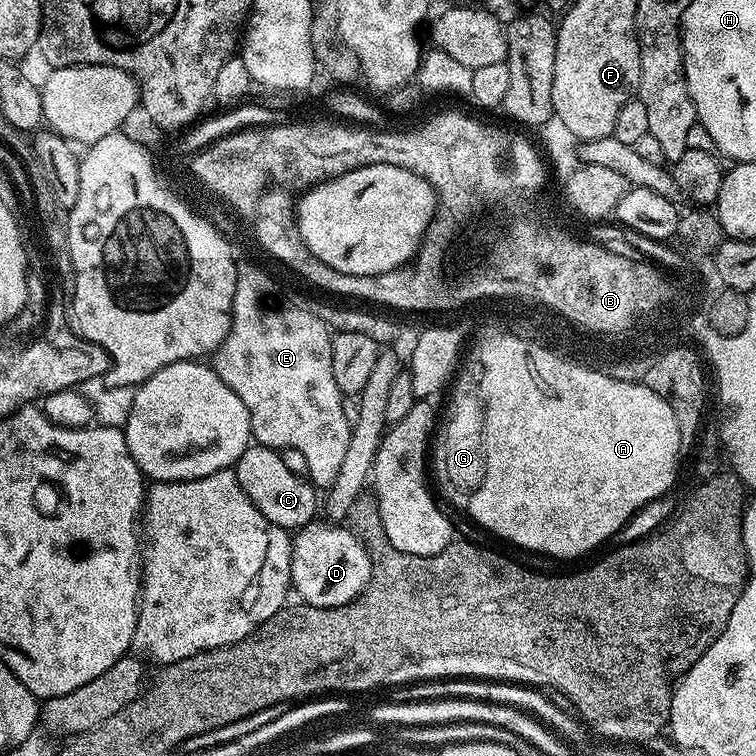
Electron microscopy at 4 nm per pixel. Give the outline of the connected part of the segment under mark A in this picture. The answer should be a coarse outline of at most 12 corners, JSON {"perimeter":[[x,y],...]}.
{"perimeter":[[485,339],[471,519],[584,556],[664,496],[654,390]]}

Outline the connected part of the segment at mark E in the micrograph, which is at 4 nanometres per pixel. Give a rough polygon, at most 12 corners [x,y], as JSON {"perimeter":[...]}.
{"perimeter":[[236,269],[211,367],[327,490],[350,446],[333,333]]}

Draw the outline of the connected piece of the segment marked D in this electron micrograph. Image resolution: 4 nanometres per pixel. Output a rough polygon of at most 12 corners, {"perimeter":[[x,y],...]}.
{"perimeter":[[351,527],[292,536],[291,587],[310,606],[349,604],[372,580]]}

